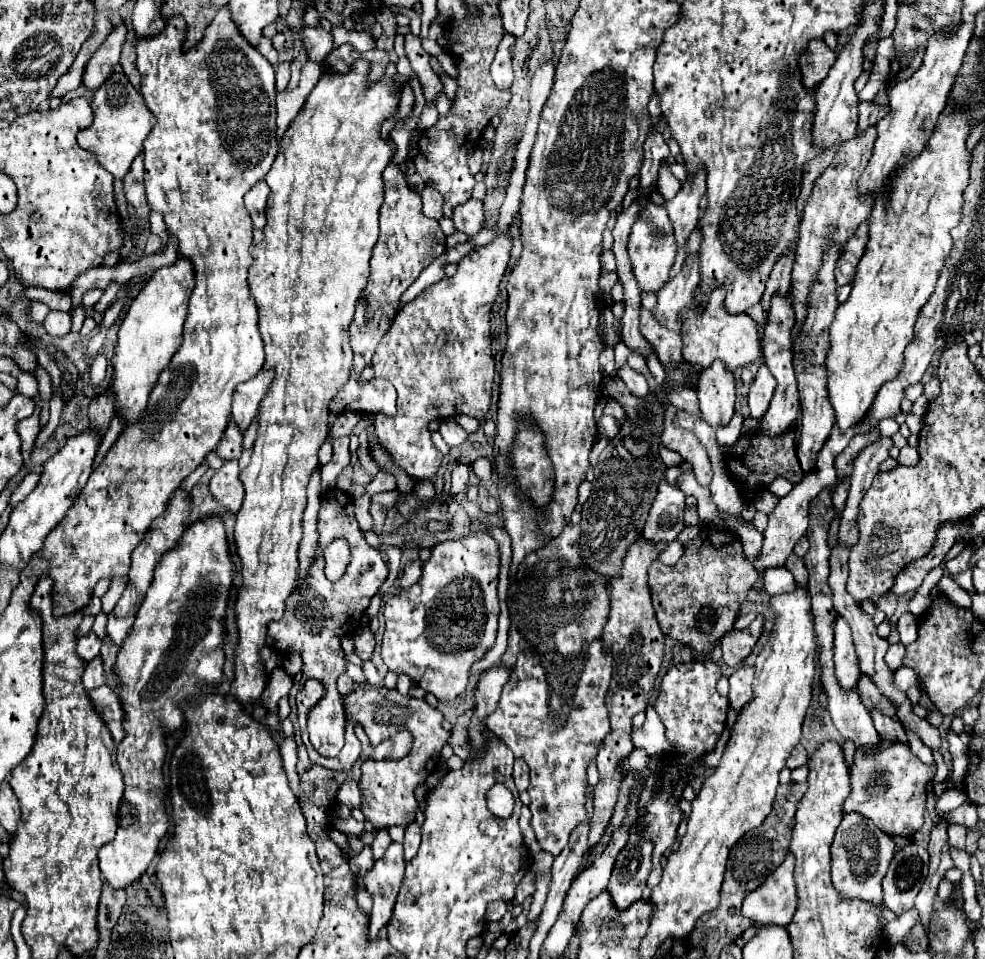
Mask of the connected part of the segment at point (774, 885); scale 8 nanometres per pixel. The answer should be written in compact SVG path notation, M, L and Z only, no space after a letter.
M786 855L782 865L754 891L750 891L742 903L742 915L756 925L780 925L786 927L796 911L798 895L794 883L794 859Z

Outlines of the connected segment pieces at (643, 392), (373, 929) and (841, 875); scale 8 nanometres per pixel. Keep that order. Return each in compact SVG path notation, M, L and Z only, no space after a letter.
M622 367L620 371L618 371L618 375L620 375L620 379L624 381L624 385L628 387L628 391L632 391L634 395L638 395L638 397L646 397L648 395L648 383L646 383L646 379L644 379L644 375L640 375L640 373L636 373L632 367Z
M392 843L384 853L384 857L374 863L374 867L366 873L366 877L362 877L366 891L374 897L368 941L376 939L378 931L390 921L402 879L404 879L402 843Z
M848 813L836 829L832 841L832 885L844 899L862 899L874 905L882 905L882 879L894 857L896 843L890 835L884 835L872 821L862 815Z

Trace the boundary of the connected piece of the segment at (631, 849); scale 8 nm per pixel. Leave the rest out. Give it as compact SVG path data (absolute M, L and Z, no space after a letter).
M638 823L632 825L628 847L620 851L608 883L612 905L618 911L628 909L632 903L636 903L642 897L646 879L650 875L652 845L644 843L644 839L636 839L636 827L640 825Z

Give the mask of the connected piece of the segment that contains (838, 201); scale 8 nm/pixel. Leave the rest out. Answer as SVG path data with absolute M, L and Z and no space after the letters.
M870 127L868 131L862 133L862 137L854 137L852 141L844 143L844 147L840 147L840 151L836 153L832 165L818 177L812 195L808 197L804 217L800 223L800 241L796 249L796 263L792 271L792 289L790 289L790 297L794 301L794 311L796 311L794 335L806 319L806 301L812 281L816 279L816 271L820 269L820 251L824 251L824 247L828 247L832 239L844 245L854 235L856 227L870 217L874 201L860 199L856 191L858 189L856 181L868 163L868 155L872 155L870 151L874 147L874 141L876 141L876 127Z

